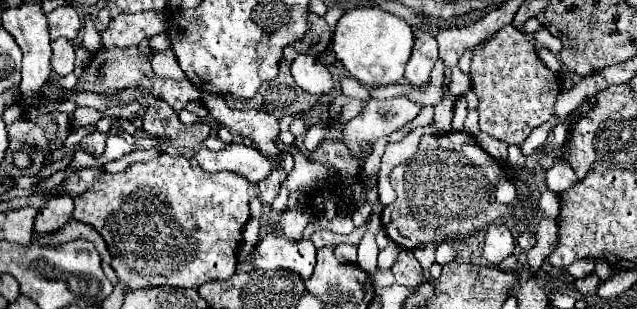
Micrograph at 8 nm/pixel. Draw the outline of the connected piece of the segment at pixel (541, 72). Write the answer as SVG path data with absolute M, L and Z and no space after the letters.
M504 25L498 33L494 33L488 41L472 47L472 67L470 67L472 89L480 99L480 131L506 141L508 145L522 145L530 131L554 117L554 103L562 91L560 77L550 71L536 55L534 37L518 31L512 25Z

